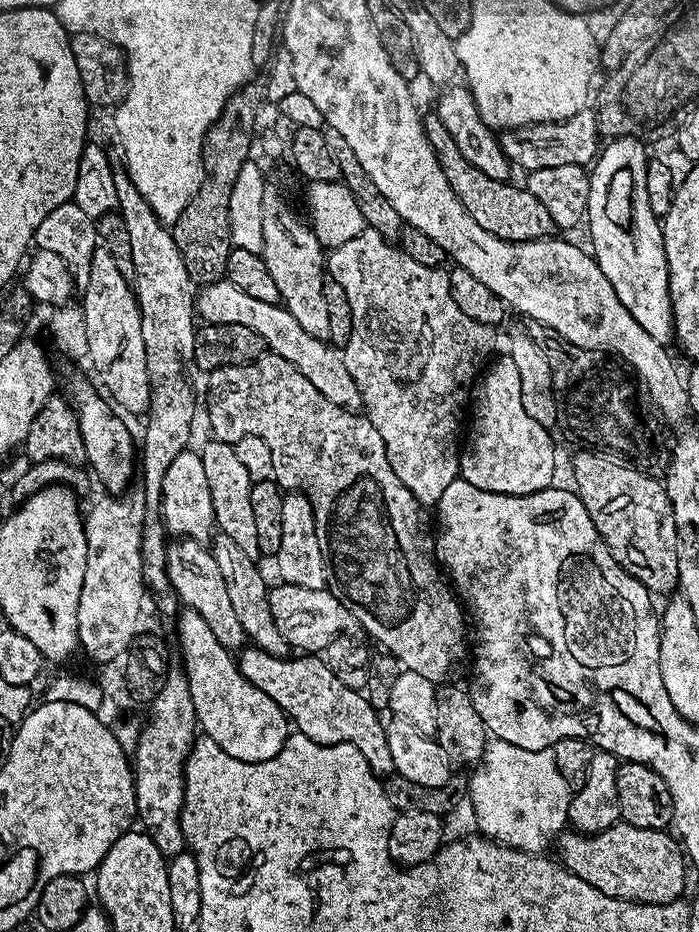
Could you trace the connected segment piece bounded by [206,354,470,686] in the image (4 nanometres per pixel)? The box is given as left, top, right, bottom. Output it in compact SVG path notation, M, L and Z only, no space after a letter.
M265 354L248 361L247 364L222 366L207 373L206 380L208 380L208 424L212 427L211 435L215 439L230 445L236 444L238 438L246 438L247 436L262 438L262 442L266 442L266 446L270 446L272 474L276 483L280 485L281 489L303 492L307 496L310 506L314 510L318 542L322 546L322 554L327 563L328 571L335 575L337 572L338 575L345 576L348 579L349 586L352 587L348 592L347 606L348 613L352 616L353 621L357 625L359 623L368 624L369 633L367 632L367 635L373 641L376 639L381 644L379 647L385 653L396 656L407 671L422 674L422 678L426 678L431 684L437 686L459 681L461 679L459 676L463 674L464 668L466 672L466 664L463 664L460 659L467 652L469 655L470 652L469 641L468 644L464 641L465 609L462 607L457 593L450 587L449 581L438 563L434 532L433 529L428 529L428 524L424 521L425 509L416 501L414 494L410 494L410 490L406 486L402 486L402 478L398 478L398 474L394 474L394 470L390 466L390 458L386 458L386 446L382 442L382 434L378 434L378 430L374 430L374 426L368 421L367 415L357 414L350 408L336 406L334 402L330 402L330 398L322 398L322 394L318 394L317 388L310 383L310 378L306 378L306 374L299 372L294 365L286 362L286 358L281 356Z

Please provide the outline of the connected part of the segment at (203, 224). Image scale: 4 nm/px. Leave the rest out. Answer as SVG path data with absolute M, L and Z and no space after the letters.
M249 79L226 102L220 117L208 127L204 135L201 154L204 158L198 190L181 210L171 227L172 236L183 256L187 271L200 284L221 280L226 274L226 262L231 252L229 238L230 194L234 190L234 178L238 170L250 159L252 135L256 132L256 115L260 103L266 100L266 84L263 79Z

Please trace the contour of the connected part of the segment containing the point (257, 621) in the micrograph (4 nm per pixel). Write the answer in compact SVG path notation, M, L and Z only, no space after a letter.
M217 531L211 537L210 547L213 558L218 562L222 578L226 578L226 590L230 590L230 603L234 605L234 614L238 614L238 622L242 622L245 637L250 638L255 647L269 652L272 656L287 657L290 645L286 638L282 638L278 626L274 626L274 618L268 609L269 589L264 588L264 576L256 569L257 561L238 550L232 539L226 538L226 534L221 531Z

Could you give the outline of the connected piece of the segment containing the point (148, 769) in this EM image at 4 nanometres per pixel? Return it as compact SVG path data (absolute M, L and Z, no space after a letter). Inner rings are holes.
M169 667L164 682L150 701L152 721L143 725L134 753L134 779L136 782L136 816L146 829L158 850L166 858L185 851L186 841L180 825L180 810L184 806L184 762L198 735L196 711L190 698L188 674L183 667ZM168 812L172 820L168 820Z

